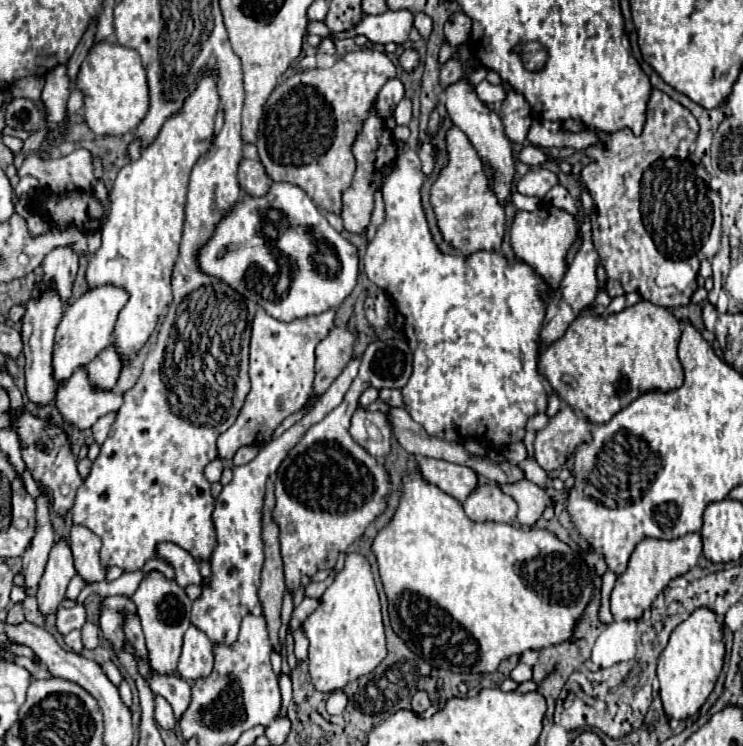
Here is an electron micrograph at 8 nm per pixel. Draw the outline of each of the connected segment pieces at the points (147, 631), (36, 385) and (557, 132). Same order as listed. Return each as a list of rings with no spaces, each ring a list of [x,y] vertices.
[[[151,570],[143,578],[141,586],[137,588],[137,592],[131,598],[137,606],[137,614],[139,614],[139,620],[143,626],[151,668],[159,674],[173,674],[177,668],[179,654],[181,654],[183,634],[191,626],[191,620],[189,620],[191,600],[185,594],[185,588],[181,588],[173,580],[167,580],[159,570]]]
[[[37,276],[31,298],[25,304],[25,316],[23,316],[23,354],[25,354],[25,376],[27,376],[27,394],[35,404],[47,404],[55,396],[57,382],[53,378],[53,366],[51,366],[51,356],[53,356],[53,338],[57,324],[61,322],[63,316],[63,302],[61,296],[57,296],[57,290],[49,284],[45,286],[41,276]]]
[[[535,120],[527,134],[529,142],[541,148],[575,148],[585,150],[589,144],[597,144],[597,136],[589,130],[583,132],[569,132],[563,128],[563,122],[549,122],[549,120]]]

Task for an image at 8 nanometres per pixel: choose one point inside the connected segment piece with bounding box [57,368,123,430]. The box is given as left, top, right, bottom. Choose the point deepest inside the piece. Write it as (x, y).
(80, 404)

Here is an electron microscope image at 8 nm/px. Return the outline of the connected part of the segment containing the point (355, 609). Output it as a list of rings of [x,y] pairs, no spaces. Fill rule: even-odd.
[[[351,552],[345,556],[343,570],[321,596],[317,610],[301,624],[309,640],[309,674],[319,692],[341,690],[345,684],[373,672],[385,658],[385,630],[381,620],[379,594],[373,582],[369,562]]]

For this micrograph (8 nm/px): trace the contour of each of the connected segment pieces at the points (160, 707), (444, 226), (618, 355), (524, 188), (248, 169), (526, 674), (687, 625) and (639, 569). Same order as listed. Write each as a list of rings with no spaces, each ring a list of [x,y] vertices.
[[[155,696],[155,720],[161,728],[175,728],[177,724],[171,704],[163,696]]]
[[[457,126],[447,132],[447,150],[449,164],[431,188],[431,204],[437,214],[437,224],[445,240],[451,242],[463,256],[477,250],[497,250],[503,240],[505,214],[501,204],[495,200],[495,194],[487,186],[487,178],[475,148]]]
[[[641,300],[639,304],[605,318],[595,318],[591,312],[587,316],[579,314],[559,340],[539,350],[537,370],[543,378],[547,378],[557,396],[563,398],[573,410],[581,412],[589,422],[605,424],[641,394],[649,390],[673,390],[683,384],[683,368],[677,358],[679,338],[681,324],[675,320],[671,310]]]
[[[531,168],[521,180],[519,180],[519,192],[525,196],[545,198],[545,194],[557,184],[557,174],[545,168]]]
[[[243,158],[239,162],[239,170],[237,170],[237,178],[239,178],[239,186],[243,188],[243,192],[251,194],[251,196],[263,196],[269,190],[269,176],[265,174],[265,168],[259,160],[247,160]]]
[[[519,663],[510,673],[510,678],[517,683],[532,679],[532,668],[526,664]]]
[[[697,608],[685,622],[681,622],[671,638],[667,648],[663,650],[657,666],[657,678],[661,684],[661,702],[663,710],[669,718],[685,720],[699,712],[699,708],[705,704],[707,696],[713,692],[713,686],[721,674],[723,668],[723,634],[721,624],[715,612],[707,608]]]
[[[685,534],[677,540],[653,540],[645,538],[637,544],[631,554],[627,570],[617,576],[615,588],[611,592],[611,612],[615,620],[639,620],[641,614],[651,608],[653,600],[663,592],[663,588],[677,576],[687,574],[697,566],[701,556],[701,534]]]

